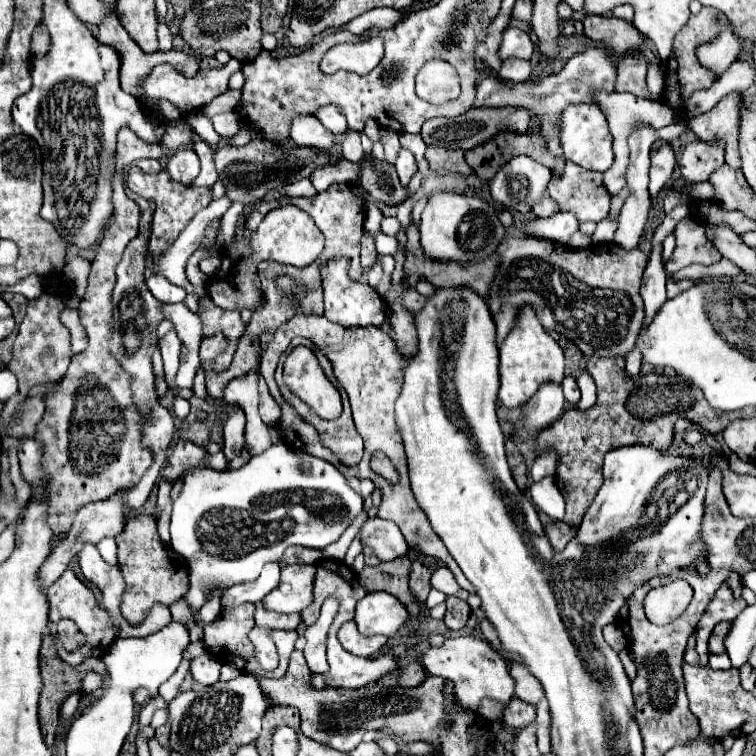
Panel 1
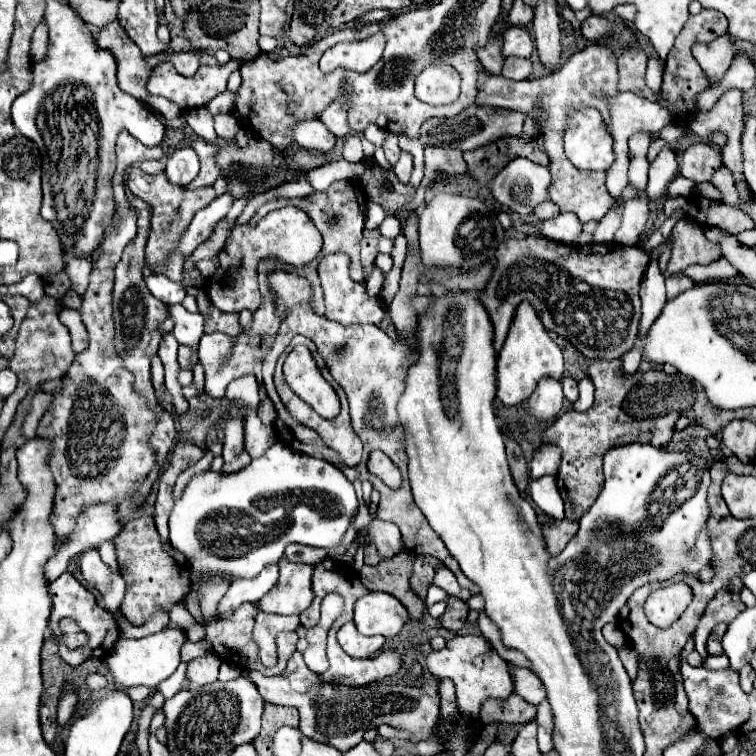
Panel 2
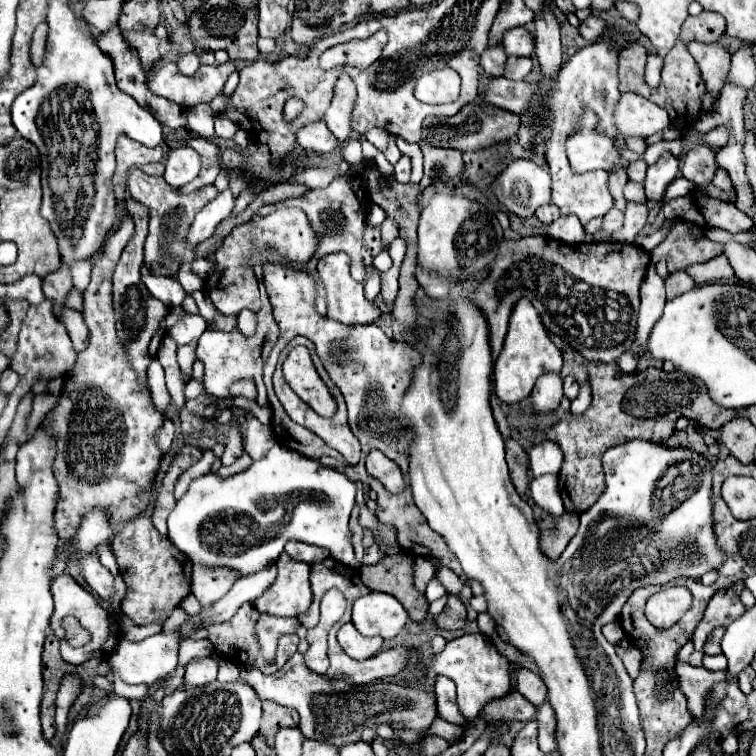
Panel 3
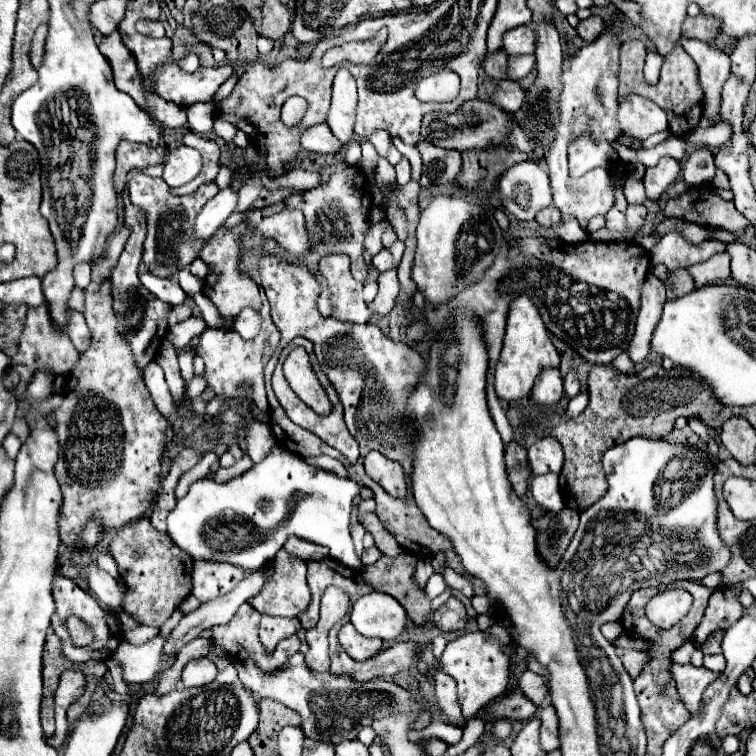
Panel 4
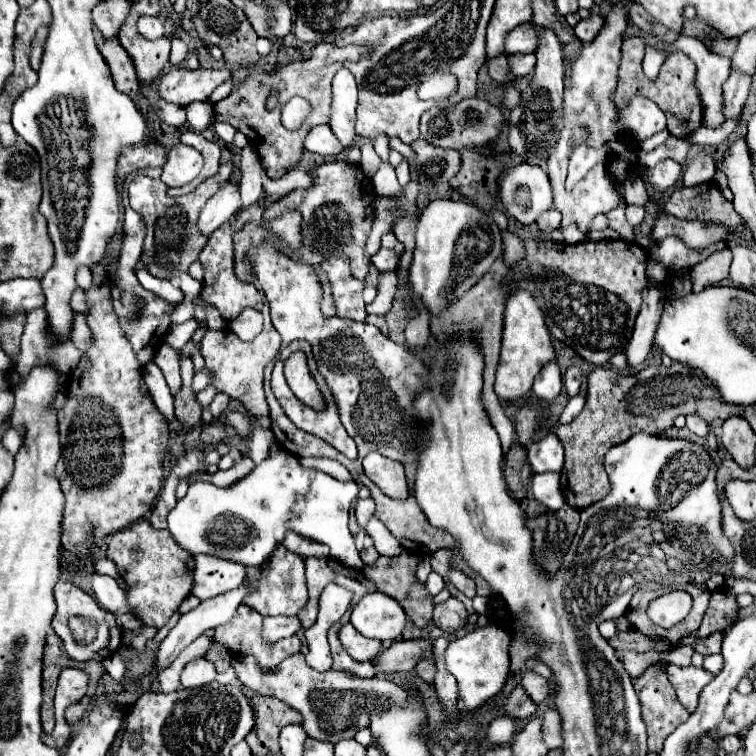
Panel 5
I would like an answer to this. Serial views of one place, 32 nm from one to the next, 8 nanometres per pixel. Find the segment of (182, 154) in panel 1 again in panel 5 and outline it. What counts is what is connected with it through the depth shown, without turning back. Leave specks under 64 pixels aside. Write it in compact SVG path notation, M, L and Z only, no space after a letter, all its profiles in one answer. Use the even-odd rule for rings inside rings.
M174 144L168 150L168 160L162 168L162 182L166 186L184 186L192 182L202 170L202 154L190 146Z

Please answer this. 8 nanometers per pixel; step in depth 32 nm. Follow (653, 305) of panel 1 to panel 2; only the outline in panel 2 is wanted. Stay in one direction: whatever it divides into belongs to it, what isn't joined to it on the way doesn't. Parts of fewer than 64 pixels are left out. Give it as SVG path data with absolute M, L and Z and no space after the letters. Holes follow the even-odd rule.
M652 258L652 262L646 268L642 288L640 288L640 298L642 298L642 316L640 316L638 338L642 340L644 334L648 334L648 328L654 324L654 320L660 316L664 304L666 304L664 276L658 270L658 260L656 258Z

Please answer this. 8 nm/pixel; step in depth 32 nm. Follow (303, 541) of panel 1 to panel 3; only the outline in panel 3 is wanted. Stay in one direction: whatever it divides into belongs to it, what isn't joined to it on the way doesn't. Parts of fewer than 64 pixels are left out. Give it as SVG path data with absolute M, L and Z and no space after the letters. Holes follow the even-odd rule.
M274 444L262 460L254 462L248 470L236 476L222 480L210 472L196 478L168 516L168 536L174 546L182 546L182 552L194 564L200 562L206 566L228 566L238 570L242 576L260 572L262 568L266 568L266 564L274 564L284 550L284 544L292 538L298 542L328 548L332 552L332 558L346 566L358 568L348 530L354 498L356 484L344 474L326 468L316 460L300 456L298 452L292 452L280 444Z

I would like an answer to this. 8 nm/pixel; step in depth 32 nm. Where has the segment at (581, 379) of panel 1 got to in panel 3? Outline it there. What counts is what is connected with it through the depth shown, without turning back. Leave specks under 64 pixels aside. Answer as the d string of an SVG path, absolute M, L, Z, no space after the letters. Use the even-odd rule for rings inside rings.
M586 382L582 388L580 388L580 394L576 396L574 402L570 402L570 414L580 414L582 410L588 408L592 396L590 396L590 384Z

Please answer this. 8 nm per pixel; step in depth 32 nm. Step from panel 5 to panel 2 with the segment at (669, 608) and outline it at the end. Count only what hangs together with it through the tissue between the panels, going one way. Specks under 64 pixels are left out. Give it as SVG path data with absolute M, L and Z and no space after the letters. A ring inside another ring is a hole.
M684 582L668 584L656 592L652 592L646 600L646 616L654 626L666 628L676 622L688 604L692 602L692 590Z

